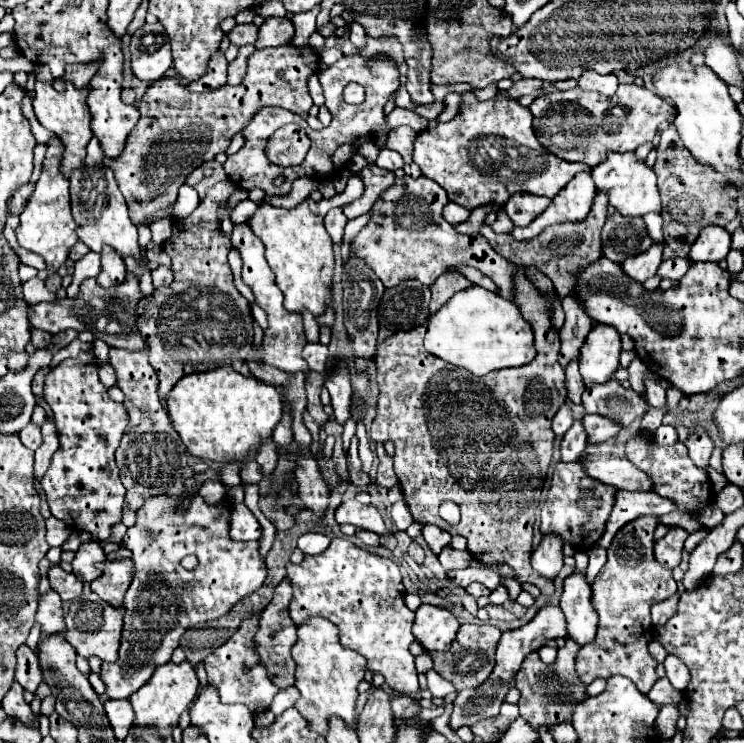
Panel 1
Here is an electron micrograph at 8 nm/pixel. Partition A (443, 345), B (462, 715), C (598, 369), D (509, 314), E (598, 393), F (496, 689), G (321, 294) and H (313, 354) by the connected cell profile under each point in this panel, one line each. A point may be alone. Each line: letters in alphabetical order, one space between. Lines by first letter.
A D
B F
C
E
G
H

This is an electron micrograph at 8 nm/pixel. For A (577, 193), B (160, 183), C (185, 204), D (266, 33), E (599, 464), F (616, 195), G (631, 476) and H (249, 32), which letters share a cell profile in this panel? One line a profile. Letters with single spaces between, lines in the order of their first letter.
A
B
C
D
E G
F
H

